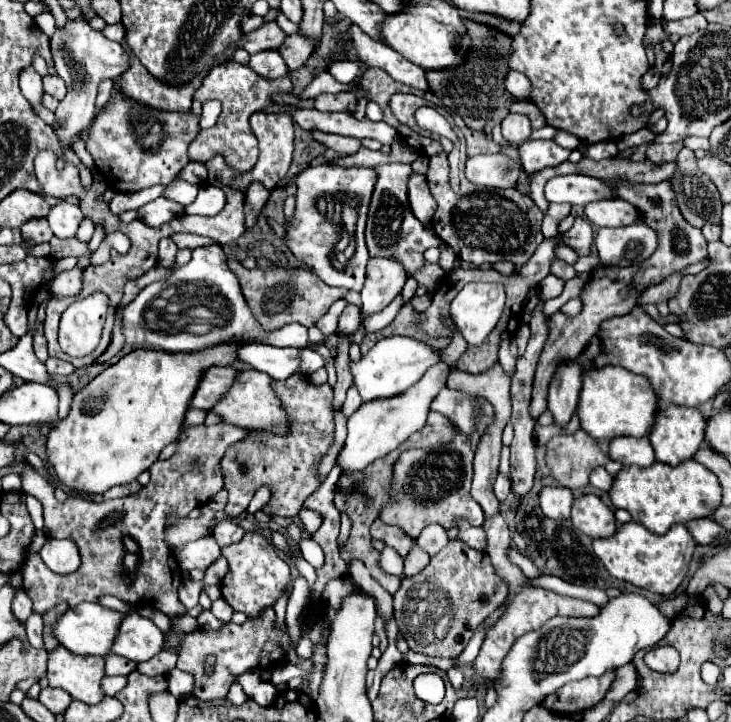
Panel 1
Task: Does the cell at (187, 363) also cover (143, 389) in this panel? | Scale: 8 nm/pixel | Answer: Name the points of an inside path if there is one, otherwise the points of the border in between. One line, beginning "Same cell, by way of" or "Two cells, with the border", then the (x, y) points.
Same cell, by way of (149, 384)

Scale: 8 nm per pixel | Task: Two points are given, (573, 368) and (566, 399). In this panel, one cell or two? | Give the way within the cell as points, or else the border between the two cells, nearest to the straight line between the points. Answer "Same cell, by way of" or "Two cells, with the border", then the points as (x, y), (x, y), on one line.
Same cell, by way of (567, 384)

